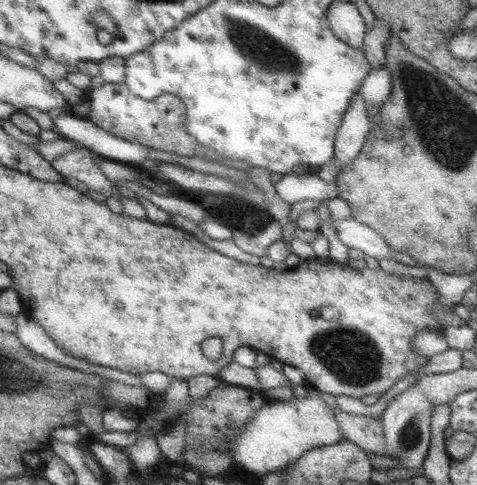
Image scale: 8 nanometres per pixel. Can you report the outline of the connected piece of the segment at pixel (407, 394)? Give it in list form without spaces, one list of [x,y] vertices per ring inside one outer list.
[[[408,388],[389,402],[381,414],[381,424],[384,430],[384,448],[390,458],[400,458],[400,466],[416,468],[423,466],[430,449],[432,437],[432,404],[428,396],[420,388]]]

